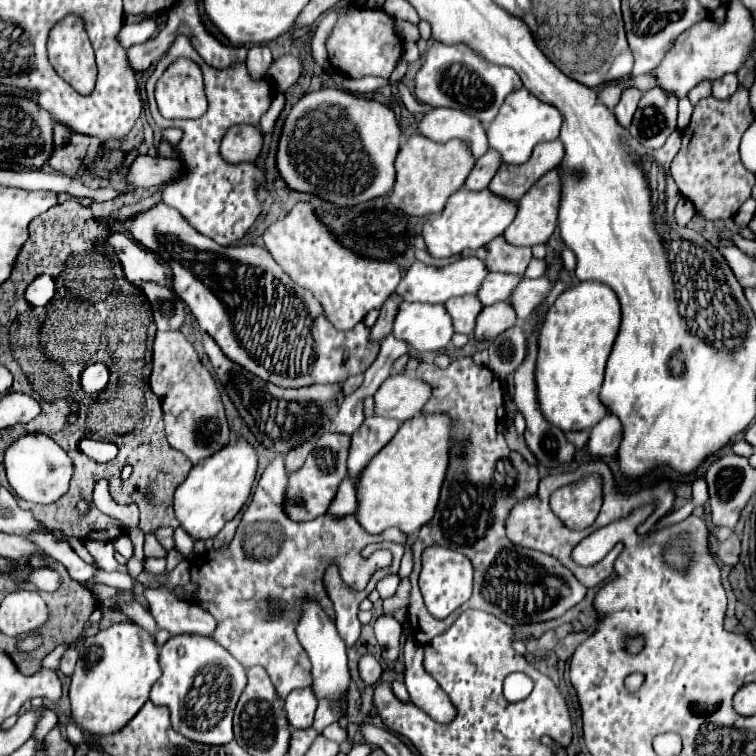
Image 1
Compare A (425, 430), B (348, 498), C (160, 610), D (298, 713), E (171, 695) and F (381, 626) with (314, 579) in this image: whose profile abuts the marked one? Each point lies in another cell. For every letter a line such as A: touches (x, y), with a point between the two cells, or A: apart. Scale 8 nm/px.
A: touches (379, 533)
B: touches (340, 515)
C: touches (209, 612)
D: touches (295, 689)
E: touches (229, 652)
F: apart

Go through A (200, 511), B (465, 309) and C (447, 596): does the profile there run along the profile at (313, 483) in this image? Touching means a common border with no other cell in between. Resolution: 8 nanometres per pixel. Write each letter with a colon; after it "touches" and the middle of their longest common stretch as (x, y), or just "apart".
A: apart
B: apart
C: apart

